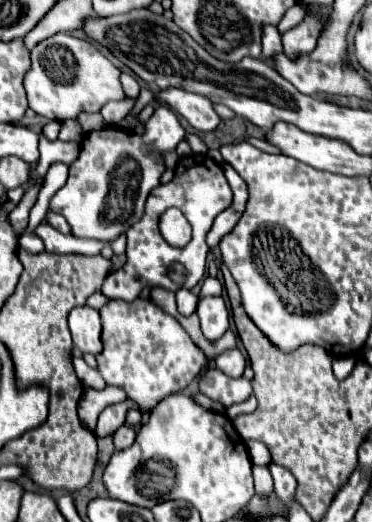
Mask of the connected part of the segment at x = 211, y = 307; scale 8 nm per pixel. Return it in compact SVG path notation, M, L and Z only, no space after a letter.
M208 296L198 302L198 316L202 332L208 340L218 340L229 328L230 314L224 300L218 296Z

